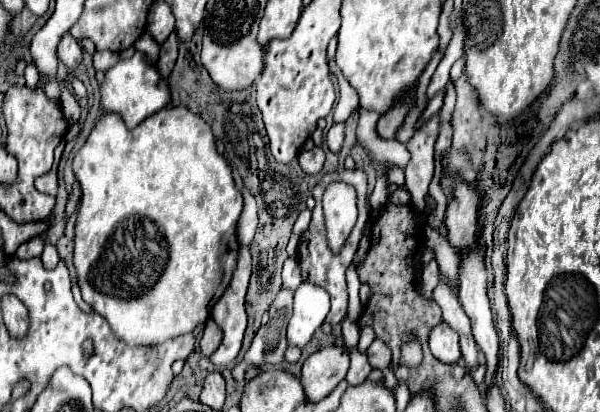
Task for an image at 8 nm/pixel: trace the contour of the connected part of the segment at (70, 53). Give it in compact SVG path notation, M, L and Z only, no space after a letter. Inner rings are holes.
M65 33L57 45L57 57L67 69L75 69L81 63L81 47L71 33Z

